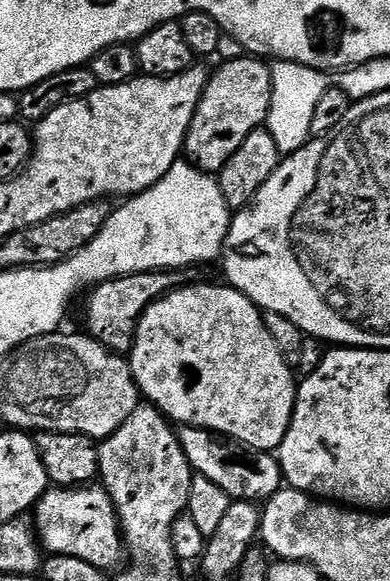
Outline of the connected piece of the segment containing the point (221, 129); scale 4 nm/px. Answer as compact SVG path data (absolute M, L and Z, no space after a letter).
M239 56L221 63L218 71L211 73L206 79L206 87L202 93L200 104L196 108L196 116L192 116L192 124L186 133L185 157L198 170L217 172L232 160L232 152L244 144L248 132L259 129L265 123L272 100L272 76L270 66L257 56Z

